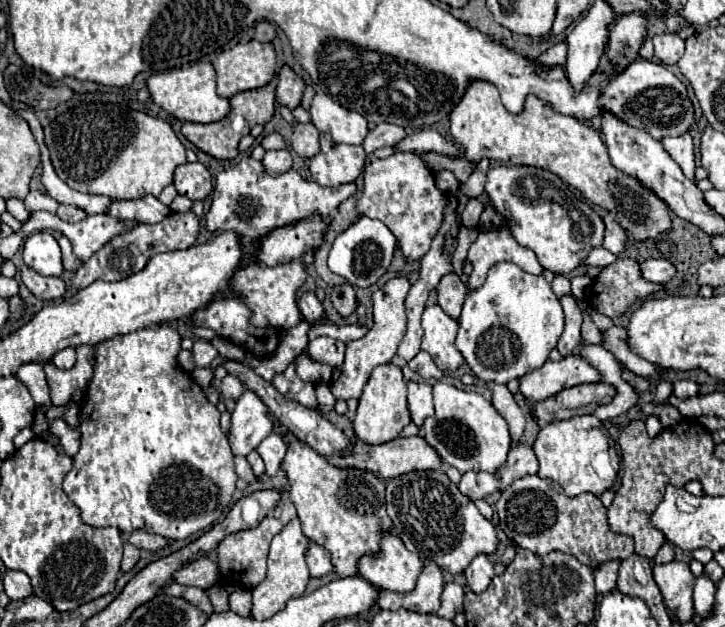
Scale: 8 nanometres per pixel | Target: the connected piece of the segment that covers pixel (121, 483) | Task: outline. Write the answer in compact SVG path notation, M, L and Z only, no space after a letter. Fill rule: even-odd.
M157 324L157 326L149 326L131 334L123 334L123 336L115 336L111 340L105 340L101 344L95 346L95 366L93 366L93 378L89 380L89 386L85 390L85 398L81 400L81 418L79 418L79 452L73 458L73 468L71 472L65 476L63 482L63 490L67 494L67 498L79 508L81 520L87 526L93 528L107 528L107 526L115 526L119 528L119 532L123 536L129 536L133 530L143 530L143 532L153 532L153 534L161 534L167 540L185 540L195 532L207 530L209 526L213 526L219 516L223 514L223 510L229 506L231 496L235 492L235 482L237 482L237 474L235 474L235 466L233 466L233 452L229 446L227 436L223 434L221 426L219 426L219 418L221 412L215 408L215 404L211 404L205 396L205 392L201 390L201 386L191 378L191 374L187 374L179 362L177 362L177 354L181 352L181 336L177 330Z

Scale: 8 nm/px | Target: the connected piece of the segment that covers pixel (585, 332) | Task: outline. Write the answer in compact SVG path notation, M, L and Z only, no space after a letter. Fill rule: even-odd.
M583 310L583 314L585 314L583 328L581 328L581 338L583 338L583 342L601 344L601 332L599 332L599 328L589 320L589 316L587 316L587 312L585 312L585 310Z

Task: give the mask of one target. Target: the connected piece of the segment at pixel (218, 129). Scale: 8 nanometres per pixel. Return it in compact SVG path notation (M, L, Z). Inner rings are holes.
M277 80L269 82L265 88L259 90L249 90L249 92L239 92L237 96L231 98L231 112L221 118L219 122L211 122L211 124L193 124L193 122L185 122L181 128L181 134L195 144L201 152L219 158L219 160L233 160L239 154L239 140L251 132L251 128L255 124L265 124L273 118L275 114L275 84Z

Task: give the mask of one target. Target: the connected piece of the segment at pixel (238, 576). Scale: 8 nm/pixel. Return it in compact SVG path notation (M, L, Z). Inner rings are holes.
M267 516L257 528L251 530L243 530L237 534L229 534L219 546L217 546L217 558L219 558L219 568L221 572L221 582L227 582L231 578L231 582L237 582L239 586L251 590L255 588L263 578L265 578L265 570L267 570L267 554L269 554L269 544L273 540L273 536L277 532L281 532L283 524L273 518Z

